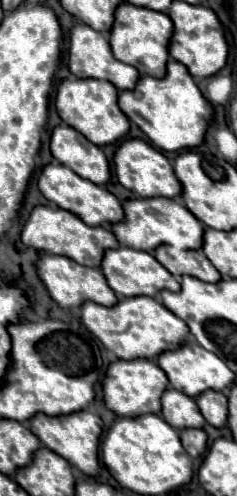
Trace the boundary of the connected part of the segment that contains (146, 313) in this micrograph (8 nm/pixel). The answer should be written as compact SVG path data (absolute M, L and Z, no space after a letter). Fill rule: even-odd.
M151 296L121 298L115 306L101 306L95 302L85 302L81 306L81 320L85 328L93 336L97 336L103 342L103 346L121 360L157 358L165 350L179 348L189 336L187 324Z

